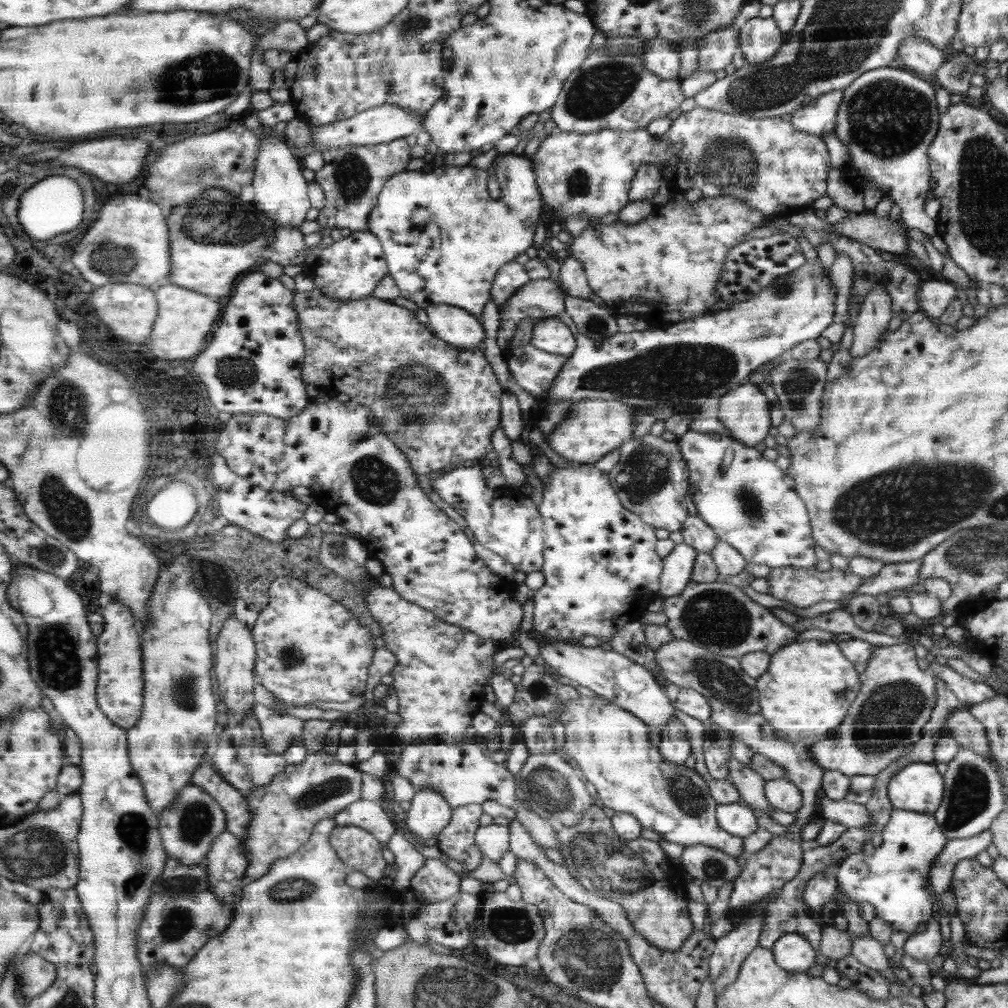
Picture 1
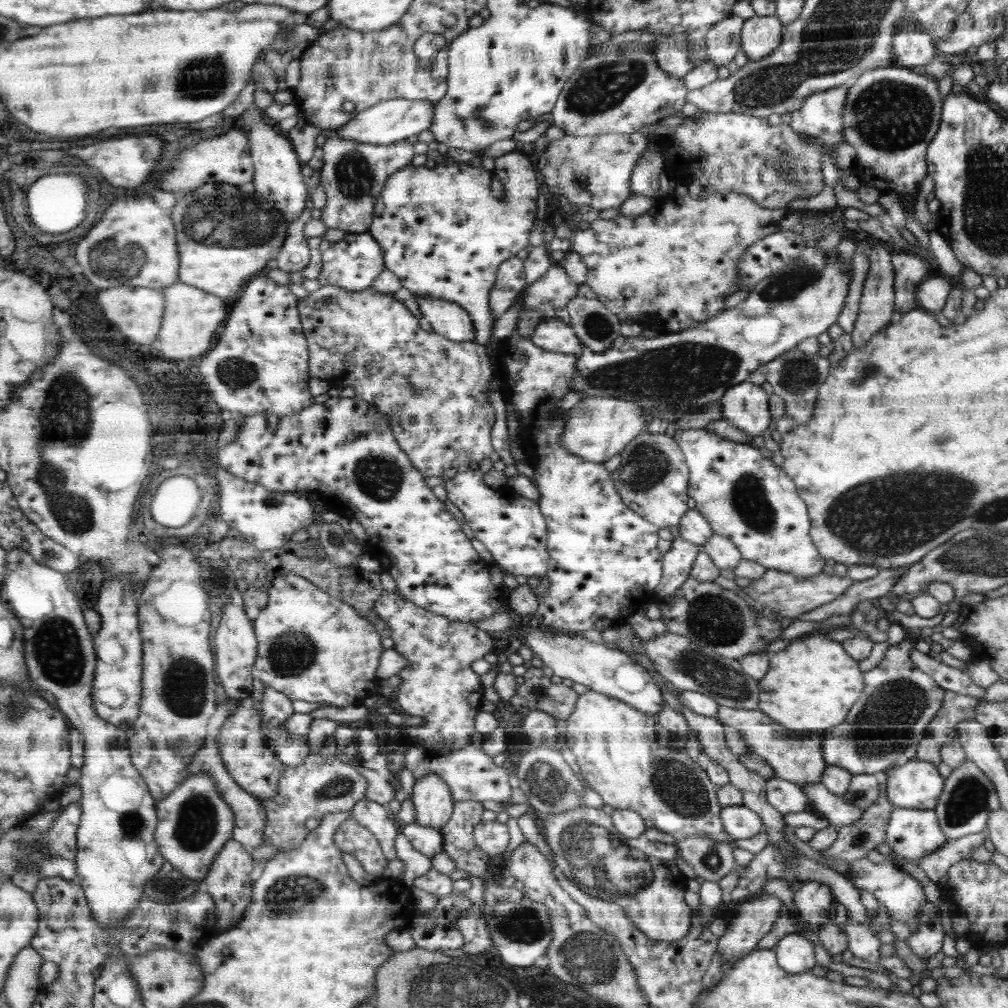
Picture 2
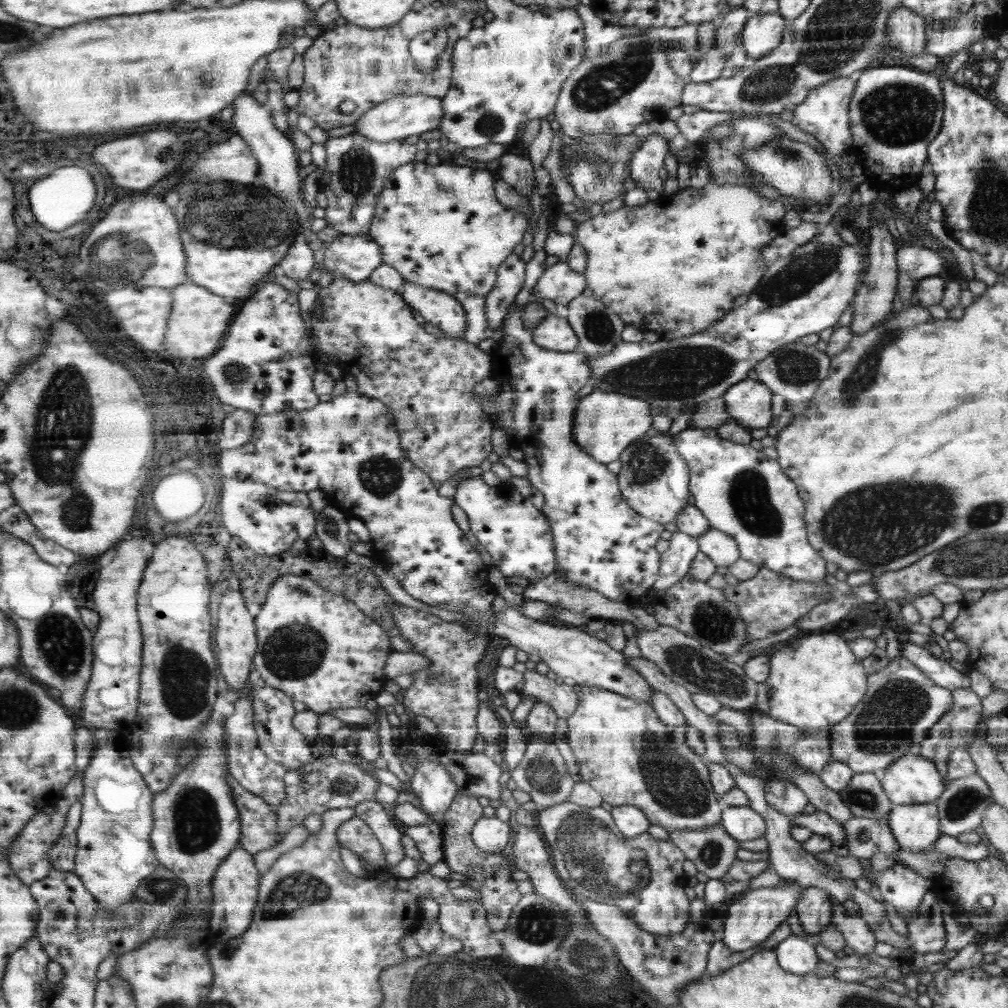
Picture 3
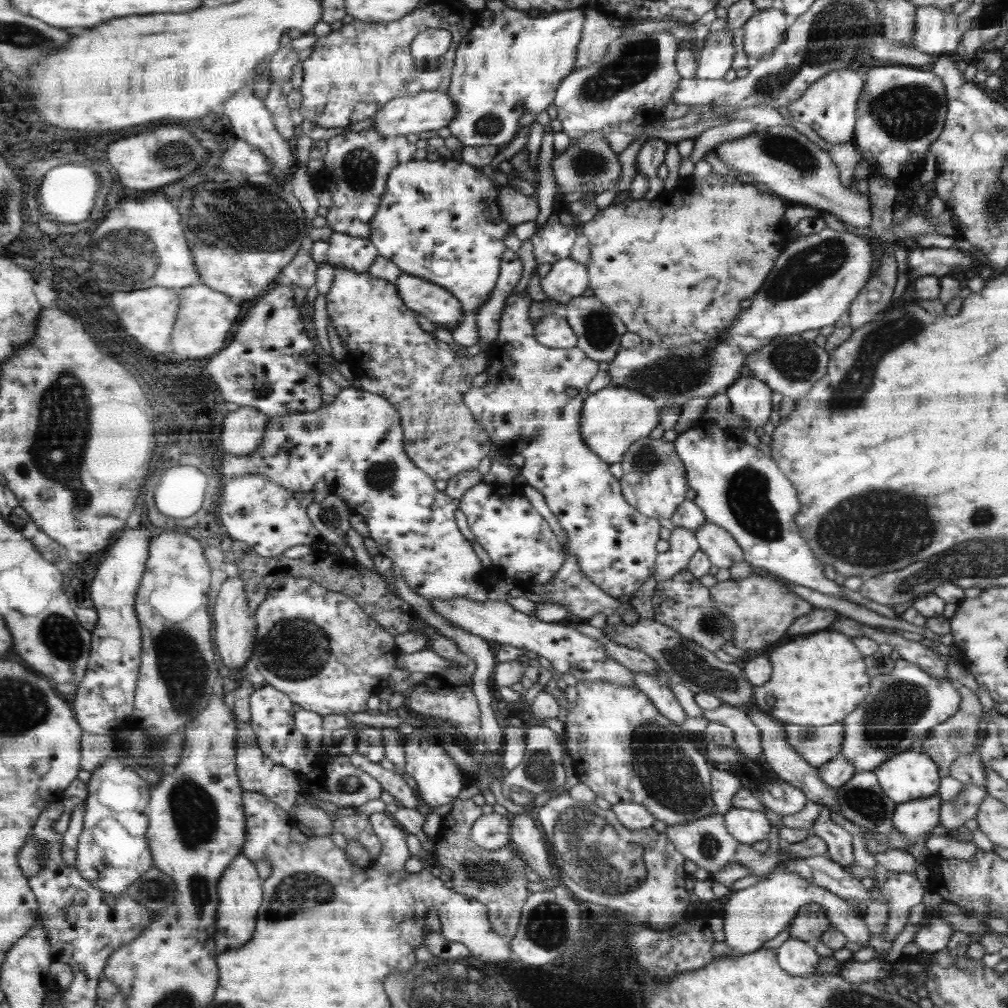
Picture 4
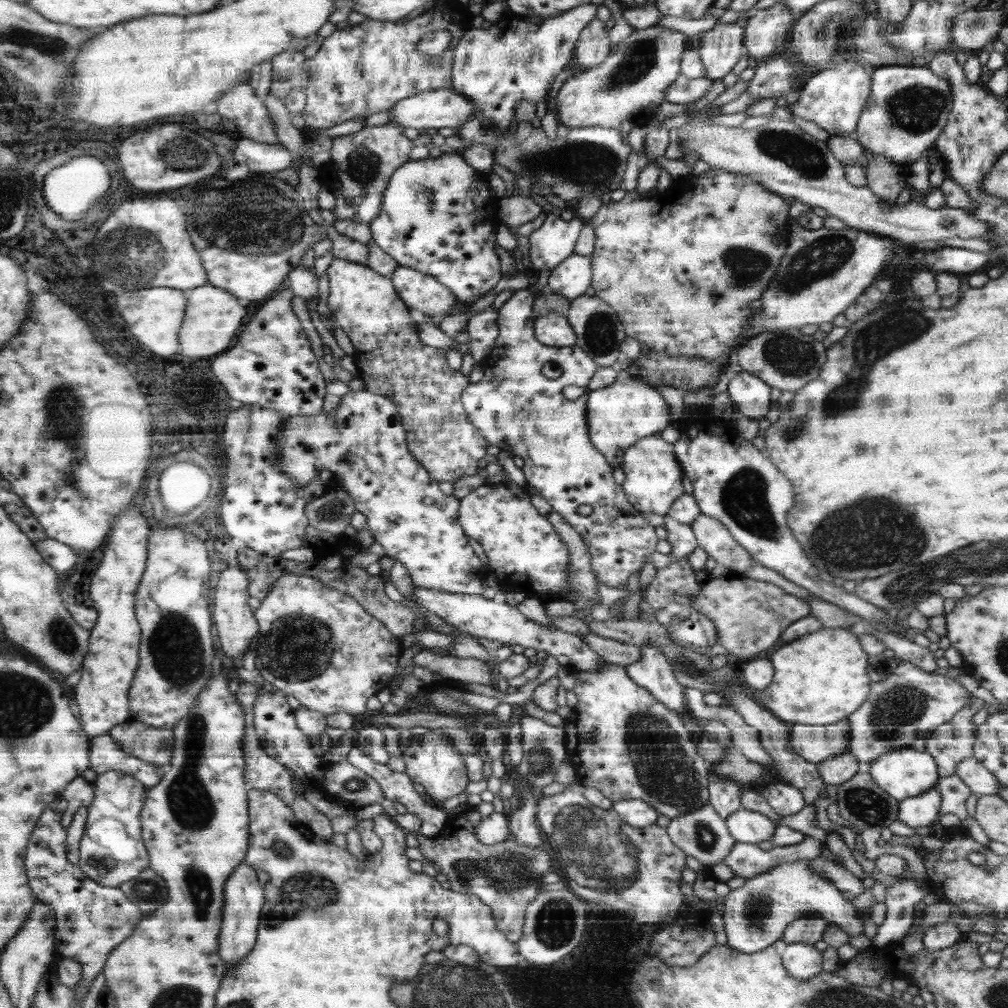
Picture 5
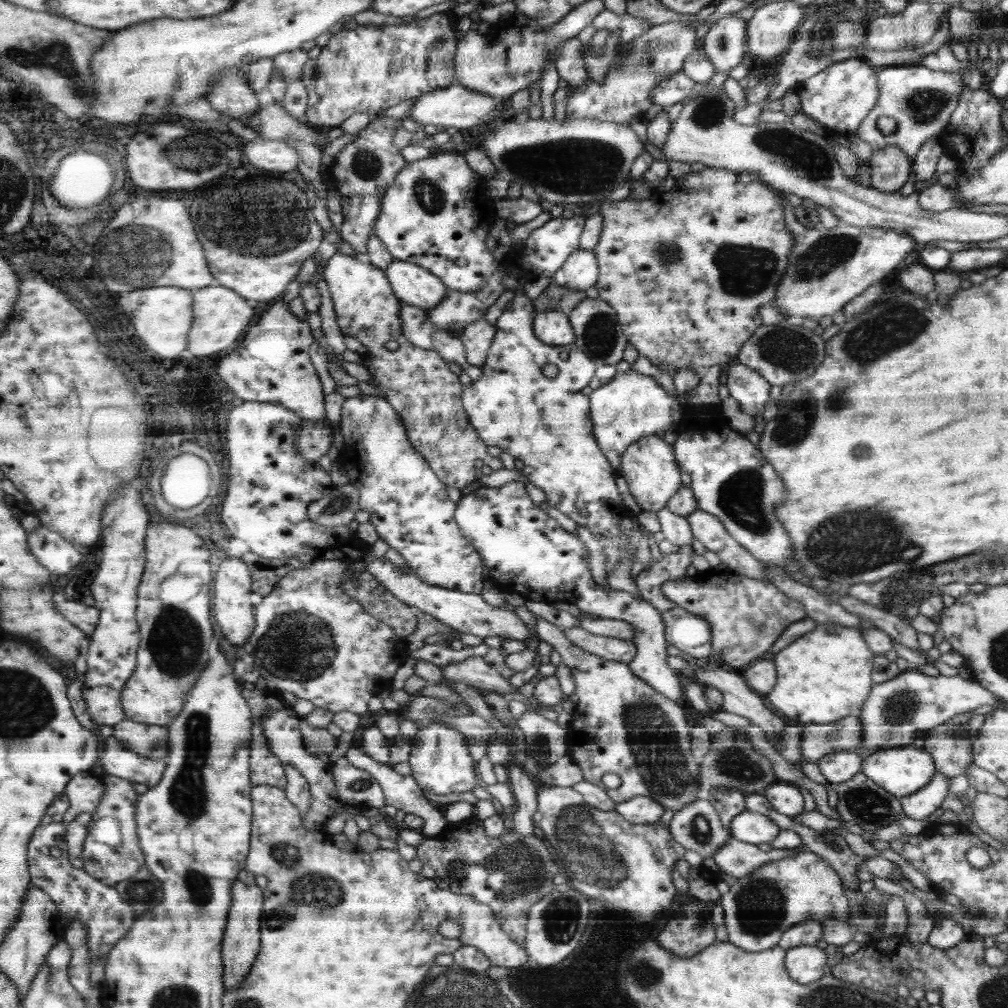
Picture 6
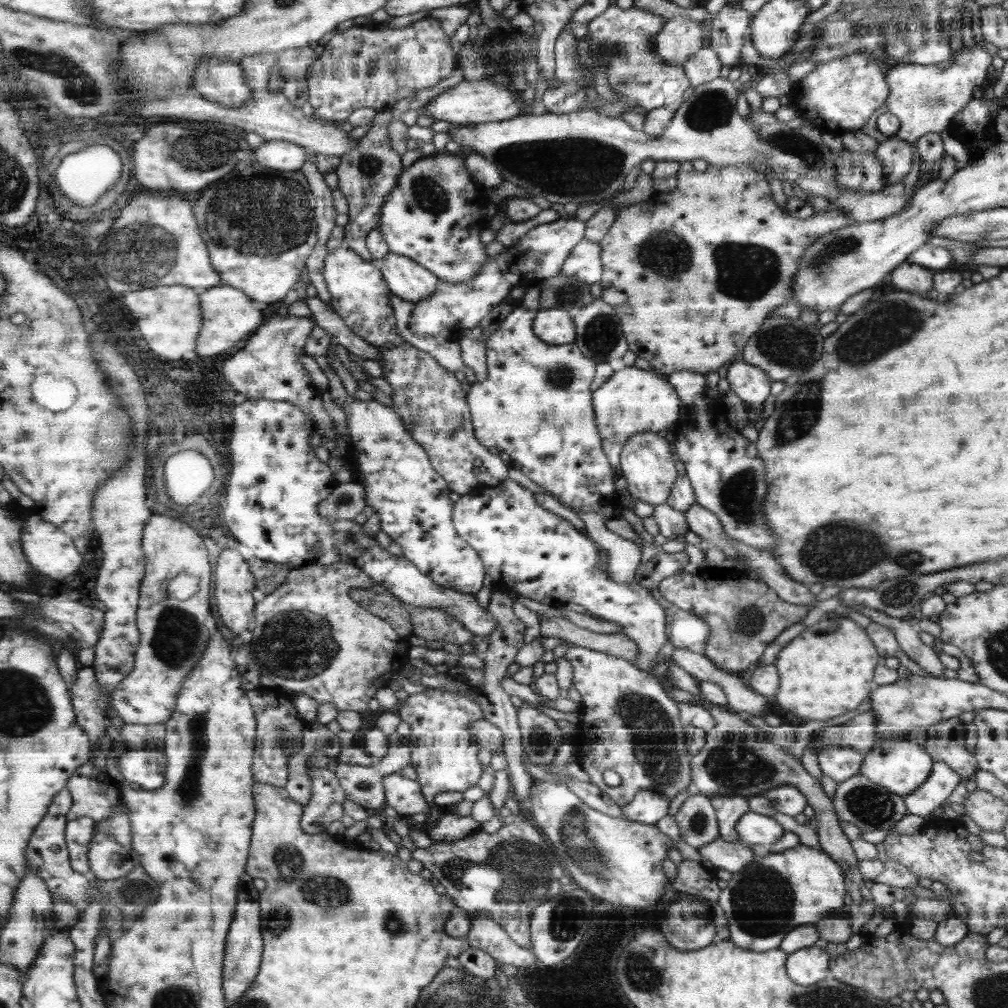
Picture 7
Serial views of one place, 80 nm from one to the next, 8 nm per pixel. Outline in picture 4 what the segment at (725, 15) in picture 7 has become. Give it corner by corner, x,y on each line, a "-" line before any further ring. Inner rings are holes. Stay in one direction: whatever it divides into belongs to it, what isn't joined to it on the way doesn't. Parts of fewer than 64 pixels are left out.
723,29
709,33
705,38
702,52
699,52
699,66
695,77
700,79
719,79
732,69
735,56
732,33

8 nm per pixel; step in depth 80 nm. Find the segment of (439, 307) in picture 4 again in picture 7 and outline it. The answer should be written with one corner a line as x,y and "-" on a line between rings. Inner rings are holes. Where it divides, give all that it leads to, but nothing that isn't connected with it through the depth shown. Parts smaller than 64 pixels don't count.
390,250
385,258
376,260
375,263
382,271
391,294
402,300
416,304
437,292
440,278
415,259

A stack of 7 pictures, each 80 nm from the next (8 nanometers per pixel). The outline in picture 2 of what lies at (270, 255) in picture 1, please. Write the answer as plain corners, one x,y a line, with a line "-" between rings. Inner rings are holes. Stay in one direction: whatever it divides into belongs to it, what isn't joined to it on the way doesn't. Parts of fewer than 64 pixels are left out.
308,200
307,209
288,226
288,238
280,250
280,254
271,262
271,266
284,270
284,272
298,272
306,268
310,260
310,248
307,243
308,237
304,235
304,225
312,218
311,210
314,208
313,202

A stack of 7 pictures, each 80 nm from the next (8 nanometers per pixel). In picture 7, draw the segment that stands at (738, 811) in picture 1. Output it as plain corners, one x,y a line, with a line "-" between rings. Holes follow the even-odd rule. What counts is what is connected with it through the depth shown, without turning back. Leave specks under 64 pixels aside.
750,810
741,816
735,829
740,841
767,846
775,843
786,831
776,819

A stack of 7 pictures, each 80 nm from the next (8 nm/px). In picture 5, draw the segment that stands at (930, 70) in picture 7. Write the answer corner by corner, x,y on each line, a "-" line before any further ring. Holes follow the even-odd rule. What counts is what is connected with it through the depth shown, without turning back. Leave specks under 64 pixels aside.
924,62
914,66
884,66
876,69
871,84
871,97
859,118
854,137
864,150
883,154
887,160
901,166
904,177
909,177
912,165
934,145
947,125
954,104
951,83
930,72

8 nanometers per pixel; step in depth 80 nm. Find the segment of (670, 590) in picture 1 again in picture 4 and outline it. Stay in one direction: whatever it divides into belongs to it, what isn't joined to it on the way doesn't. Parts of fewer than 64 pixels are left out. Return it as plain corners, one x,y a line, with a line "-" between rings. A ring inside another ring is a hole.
678,525
671,533
667,541
669,550
662,552
660,558
655,560
660,562
660,566
656,566
656,576
653,576
657,582
670,580
683,568
687,568
688,561
699,550
694,530
680,528

